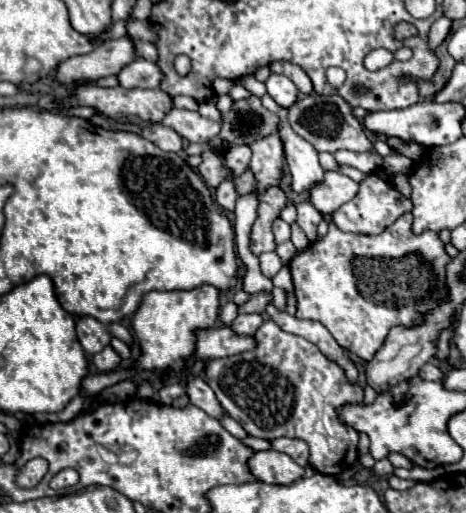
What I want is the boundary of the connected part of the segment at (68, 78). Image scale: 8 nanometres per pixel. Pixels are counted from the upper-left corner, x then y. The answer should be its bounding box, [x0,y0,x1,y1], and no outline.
[56,36,138,84]

